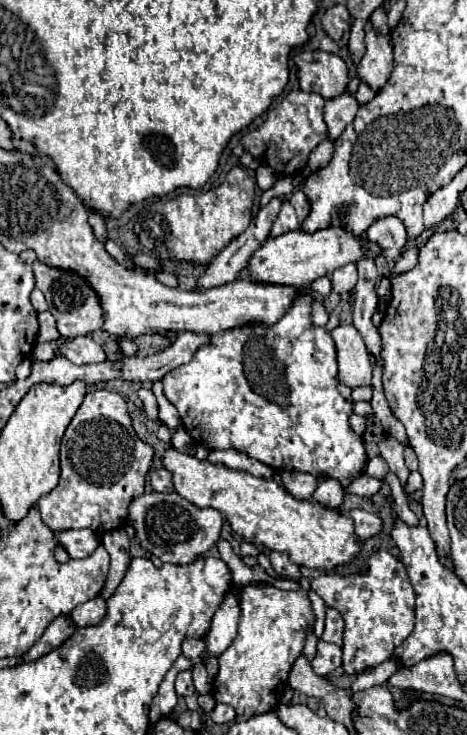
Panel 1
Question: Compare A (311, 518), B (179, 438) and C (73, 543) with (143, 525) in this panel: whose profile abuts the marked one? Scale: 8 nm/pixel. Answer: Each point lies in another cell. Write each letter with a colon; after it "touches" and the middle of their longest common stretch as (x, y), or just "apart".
A: touches (199, 507)
B: apart
C: apart

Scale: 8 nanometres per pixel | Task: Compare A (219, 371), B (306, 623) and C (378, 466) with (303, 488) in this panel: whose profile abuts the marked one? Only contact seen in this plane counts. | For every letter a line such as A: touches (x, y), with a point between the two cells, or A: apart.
A: touches (300, 471)
B: apart
C: apart

